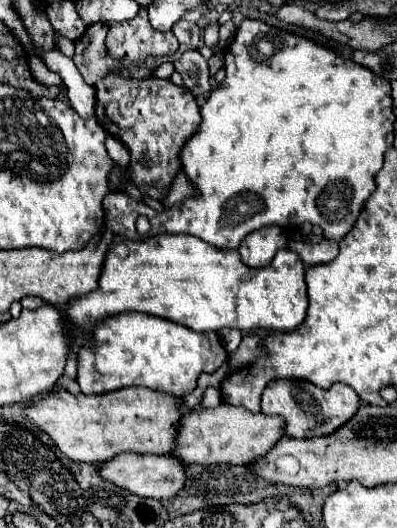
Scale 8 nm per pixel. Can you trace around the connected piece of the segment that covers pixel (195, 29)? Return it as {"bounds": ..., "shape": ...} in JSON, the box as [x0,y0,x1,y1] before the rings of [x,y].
{"bounds":[162,20,202,62],"shape":[[[178,20],[178,24],[174,24],[172,28],[174,36],[178,38],[180,42],[180,48],[178,52],[170,54],[170,56],[164,56],[162,60],[164,62],[172,62],[176,58],[180,58],[180,54],[184,54],[186,50],[196,50],[200,46],[200,38],[202,38],[202,30],[196,22],[186,22],[186,20]]]}

